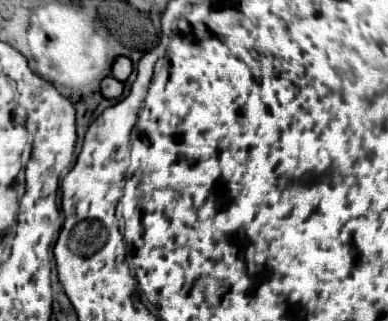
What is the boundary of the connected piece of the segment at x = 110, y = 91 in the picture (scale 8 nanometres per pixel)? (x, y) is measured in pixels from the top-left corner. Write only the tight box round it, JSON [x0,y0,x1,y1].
[101,77,125,99]

